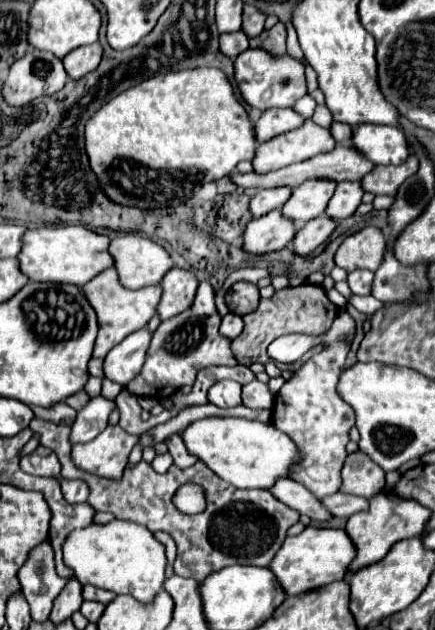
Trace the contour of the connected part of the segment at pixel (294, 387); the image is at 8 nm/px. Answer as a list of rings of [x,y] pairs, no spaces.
[[[340,311],[332,327],[318,337],[320,343],[324,345],[322,353],[308,359],[296,371],[296,375],[282,385],[276,397],[272,423],[280,431],[284,431],[300,447],[300,451],[304,451],[304,463],[296,467],[296,475],[292,475],[292,479],[310,489],[318,499],[330,497],[338,493],[342,487],[340,469],[344,463],[344,439],[350,439],[348,431],[354,425],[354,411],[352,407],[348,407],[348,403],[344,403],[338,397],[336,383],[340,377],[340,369],[344,369],[344,361],[354,337],[356,337],[356,321],[346,311]]]

